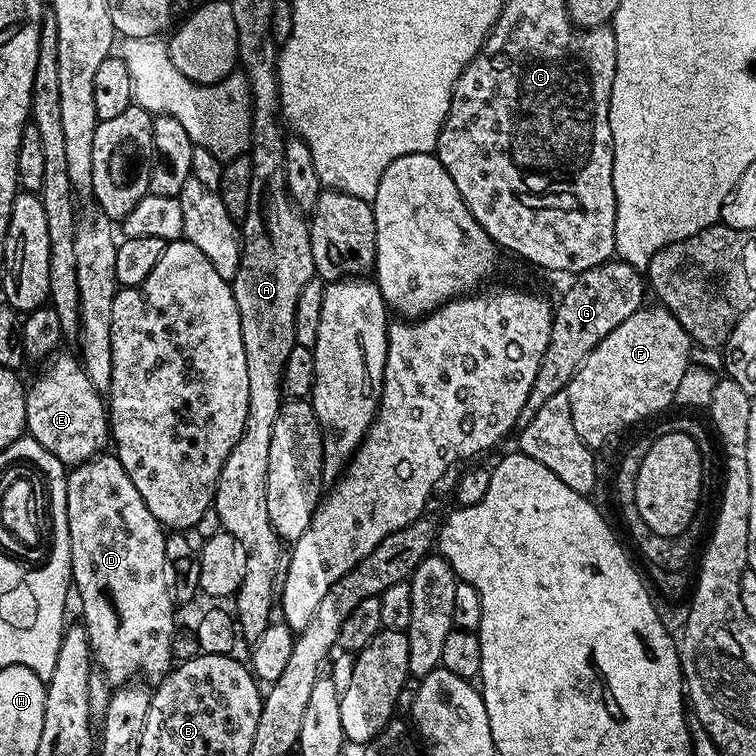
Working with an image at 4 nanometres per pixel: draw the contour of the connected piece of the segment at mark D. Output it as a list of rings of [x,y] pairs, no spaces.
[[[97,454],[67,473],[66,522],[70,534],[72,584],[80,595],[84,611],[82,623],[88,631],[94,664],[103,672],[109,685],[124,686],[133,679],[136,668],[148,676],[163,678],[173,667],[172,639],[176,636],[178,605],[172,597],[172,581],[166,562],[166,529],[157,522],[138,494],[130,474],[115,454]]]

